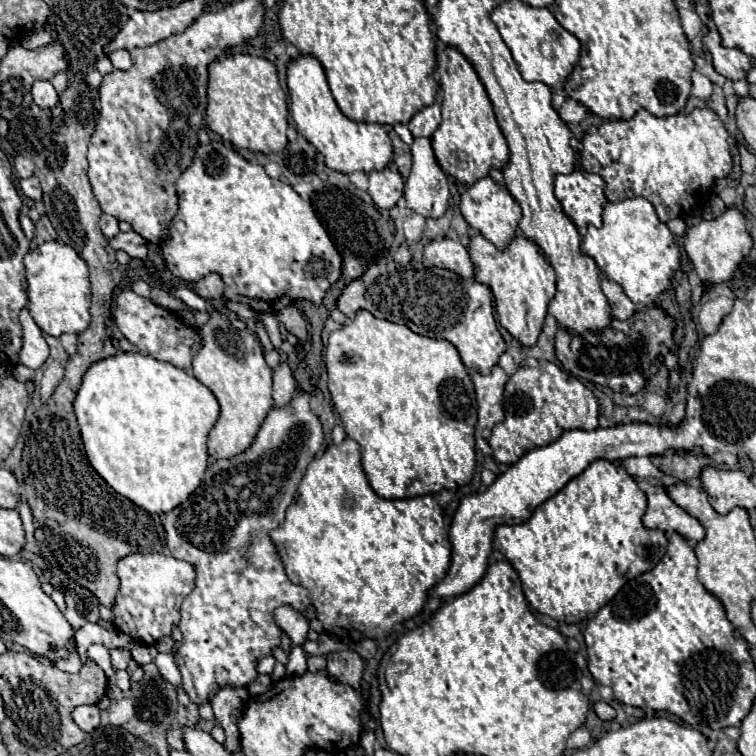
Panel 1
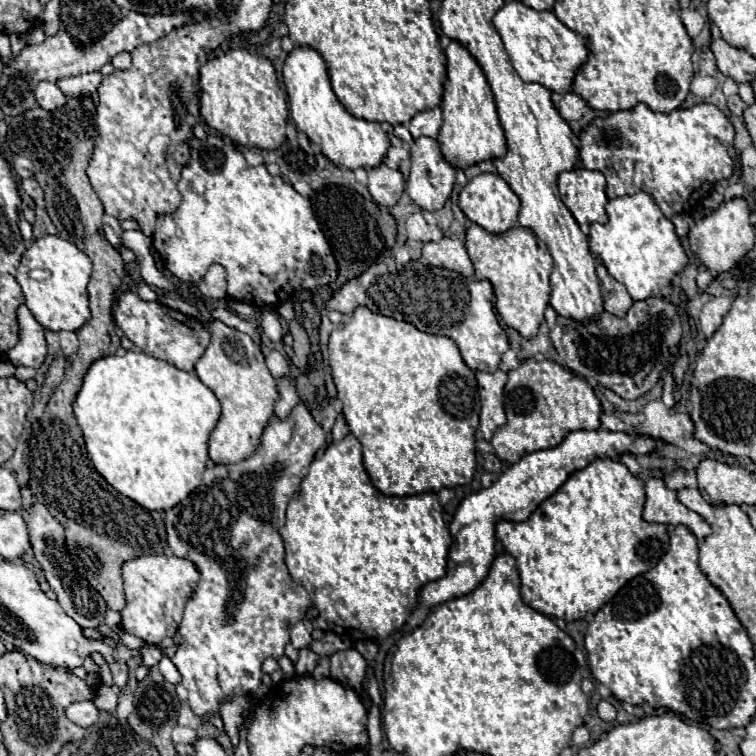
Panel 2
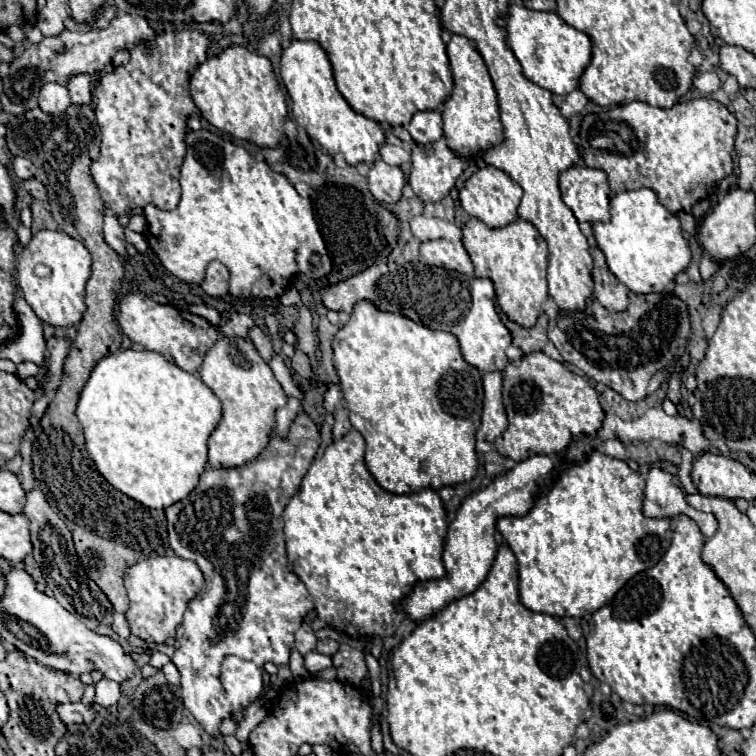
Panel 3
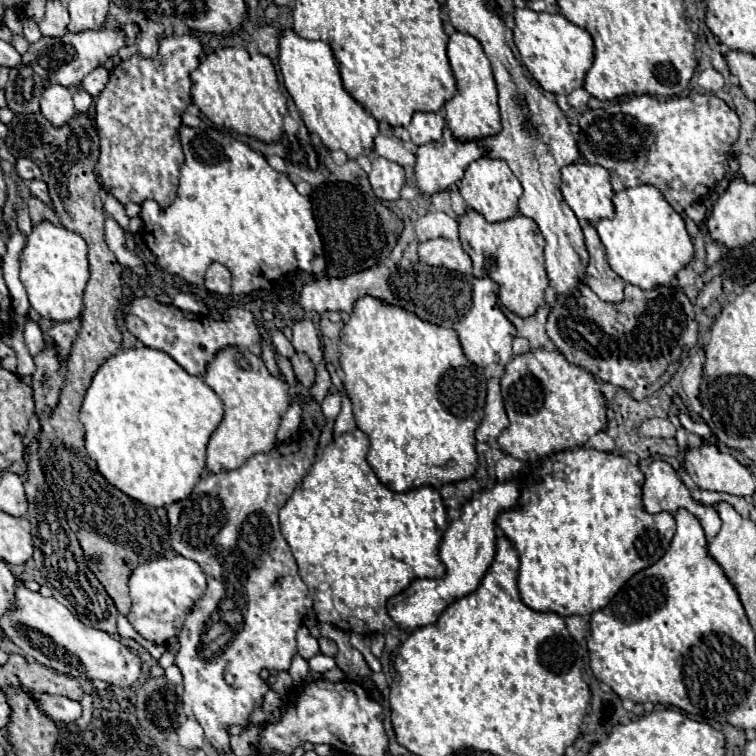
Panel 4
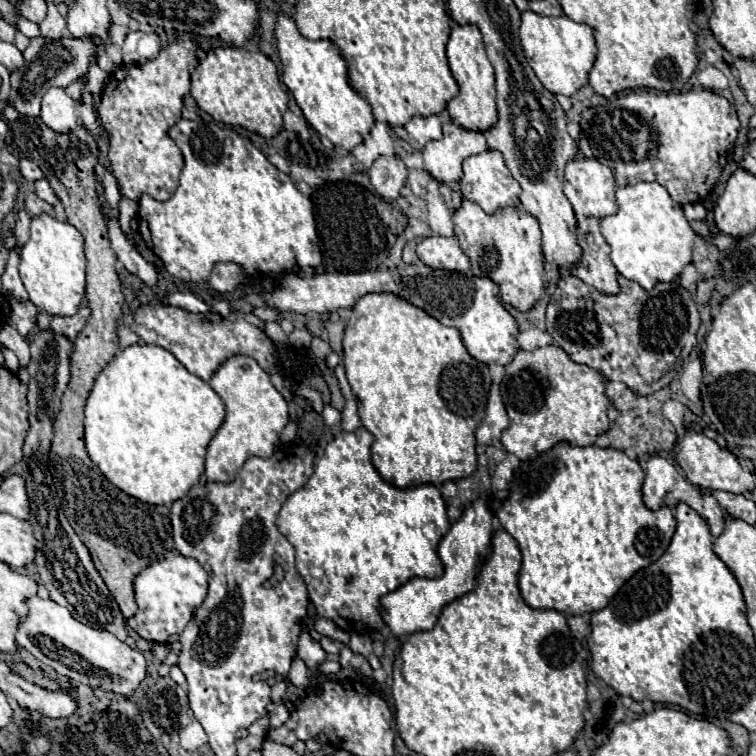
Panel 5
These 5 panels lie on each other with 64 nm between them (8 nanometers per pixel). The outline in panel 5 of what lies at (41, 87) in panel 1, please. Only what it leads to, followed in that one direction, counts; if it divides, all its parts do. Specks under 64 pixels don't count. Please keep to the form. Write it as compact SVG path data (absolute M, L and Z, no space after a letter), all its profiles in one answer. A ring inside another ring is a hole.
M50 88L44 94L40 118L56 132L70 132L78 124L74 100L64 92L64 88Z

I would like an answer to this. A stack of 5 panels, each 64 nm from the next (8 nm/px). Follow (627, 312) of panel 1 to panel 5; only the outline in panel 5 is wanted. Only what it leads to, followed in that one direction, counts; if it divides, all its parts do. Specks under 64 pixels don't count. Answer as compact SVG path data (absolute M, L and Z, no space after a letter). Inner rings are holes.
M586 216L578 218L578 242L584 254L580 266L572 268L572 274L594 290L616 296L620 292L618 272L608 260L608 244L598 230L598 220Z

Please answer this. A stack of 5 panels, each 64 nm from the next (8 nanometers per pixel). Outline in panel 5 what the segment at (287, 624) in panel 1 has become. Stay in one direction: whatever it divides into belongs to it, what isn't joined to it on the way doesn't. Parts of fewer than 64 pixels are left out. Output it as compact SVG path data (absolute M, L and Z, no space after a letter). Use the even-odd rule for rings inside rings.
M302 632L300 642L298 642L298 656L306 662L306 666L312 672L316 672L316 664L326 658L326 652L320 648L320 644L308 632Z

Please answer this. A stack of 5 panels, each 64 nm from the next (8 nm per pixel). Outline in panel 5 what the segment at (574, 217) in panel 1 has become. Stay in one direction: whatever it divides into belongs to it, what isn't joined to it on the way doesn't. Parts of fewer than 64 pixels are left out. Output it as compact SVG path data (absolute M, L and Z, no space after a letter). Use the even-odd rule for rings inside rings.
M574 158L566 164L564 172L564 194L570 200L572 208L576 214L590 216L590 218L604 218L610 216L618 210L616 198L614 198L614 172L612 168L600 164L598 160L588 160L588 158Z

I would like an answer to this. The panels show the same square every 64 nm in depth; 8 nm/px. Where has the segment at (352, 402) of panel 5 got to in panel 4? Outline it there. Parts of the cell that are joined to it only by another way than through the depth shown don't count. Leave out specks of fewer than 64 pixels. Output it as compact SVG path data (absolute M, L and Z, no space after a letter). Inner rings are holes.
M342 390L342 410L334 422L334 434L340 436L344 432L352 432L356 428L356 422L354 422L354 416L352 416L352 404L346 396L346 392Z

